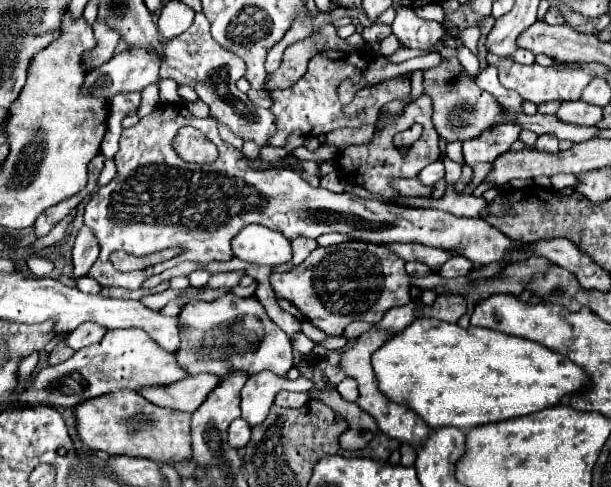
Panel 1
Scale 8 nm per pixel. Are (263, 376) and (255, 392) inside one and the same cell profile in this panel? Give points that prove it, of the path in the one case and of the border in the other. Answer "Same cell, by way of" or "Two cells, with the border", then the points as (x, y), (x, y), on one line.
Same cell, by way of (270, 385)

